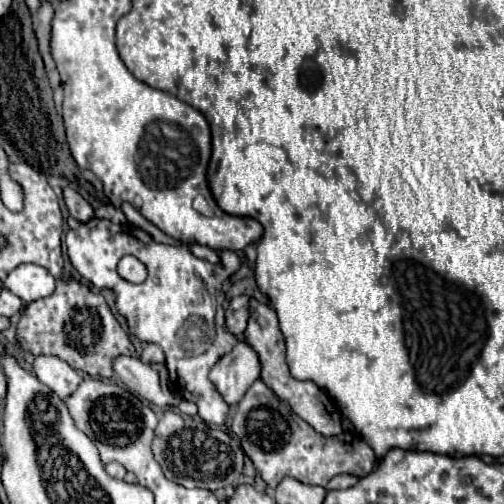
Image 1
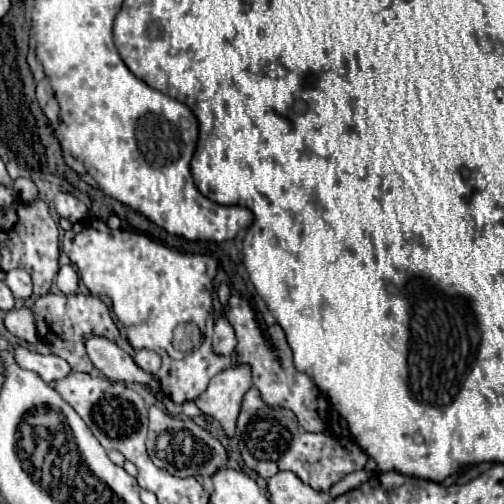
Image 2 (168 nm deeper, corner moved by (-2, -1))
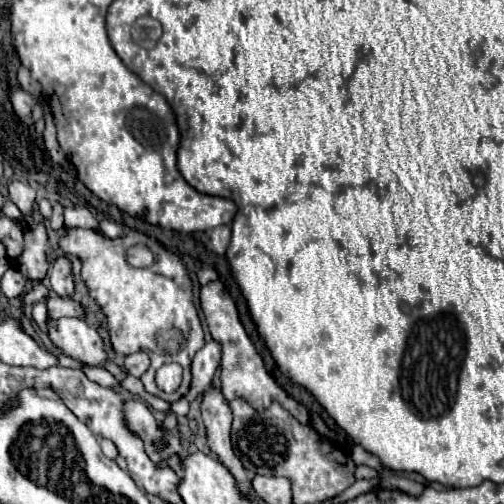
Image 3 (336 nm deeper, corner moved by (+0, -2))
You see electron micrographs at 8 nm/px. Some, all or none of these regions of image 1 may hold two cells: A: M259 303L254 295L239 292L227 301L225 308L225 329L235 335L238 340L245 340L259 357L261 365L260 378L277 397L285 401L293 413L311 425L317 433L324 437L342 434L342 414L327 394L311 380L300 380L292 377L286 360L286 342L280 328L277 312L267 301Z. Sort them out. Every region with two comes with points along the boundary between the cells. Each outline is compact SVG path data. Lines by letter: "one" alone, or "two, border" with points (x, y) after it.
A: two, border (250, 295), (247, 302), (248, 318), (243, 331), (243, 338)

